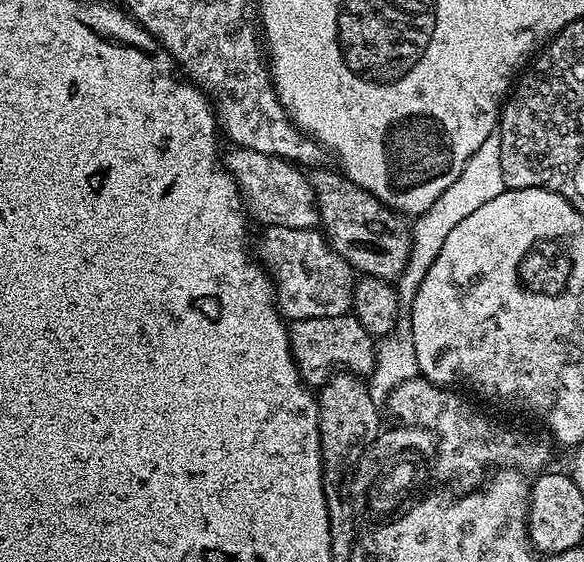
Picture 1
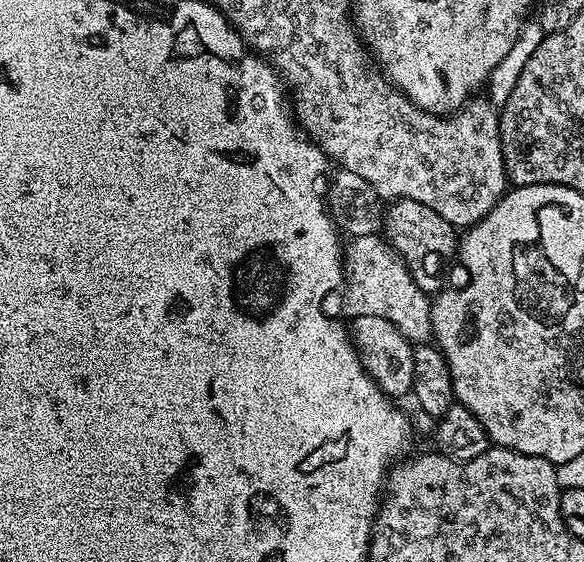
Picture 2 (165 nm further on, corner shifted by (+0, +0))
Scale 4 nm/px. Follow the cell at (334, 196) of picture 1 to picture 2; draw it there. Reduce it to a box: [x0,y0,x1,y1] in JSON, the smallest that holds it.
[382,200,458,294]

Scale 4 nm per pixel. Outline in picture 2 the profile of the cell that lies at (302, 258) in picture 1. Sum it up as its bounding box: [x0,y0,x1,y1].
[326,235,433,345]

